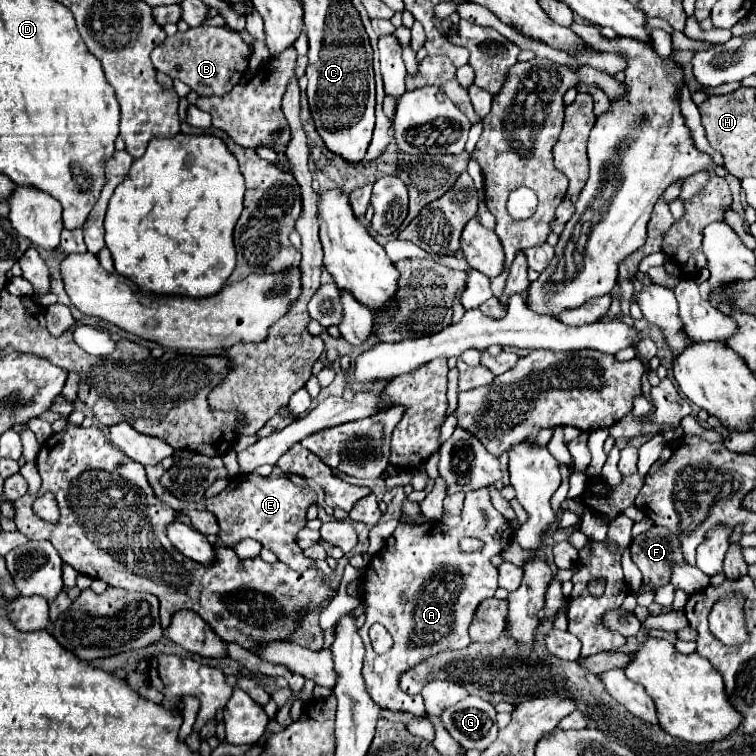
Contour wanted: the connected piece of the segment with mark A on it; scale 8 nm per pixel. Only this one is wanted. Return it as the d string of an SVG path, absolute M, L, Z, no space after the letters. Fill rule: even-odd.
M483 488L465 496L465 508L457 526L443 526L443 522L437 520L425 524L399 524L393 538L395 544L379 550L361 578L365 624L359 636L367 650L363 678L369 694L381 708L407 710L421 716L425 714L423 698L403 692L399 680L423 660L443 650L461 650L471 644L469 626L475 608L497 590L497 568L491 564L491 558L511 544L513 526L493 508L489 490ZM467 536L481 540L483 548L477 552L463 552L459 540ZM375 622L381 622L393 636L393 648L385 654L375 654L367 636L369 626Z

